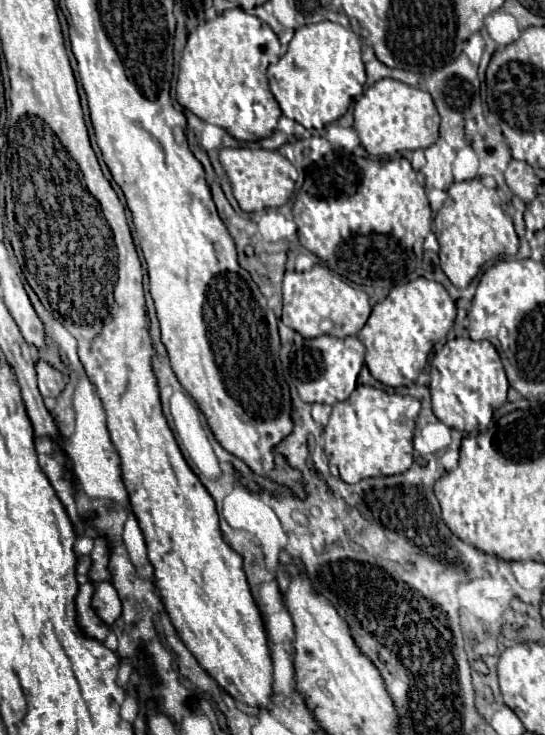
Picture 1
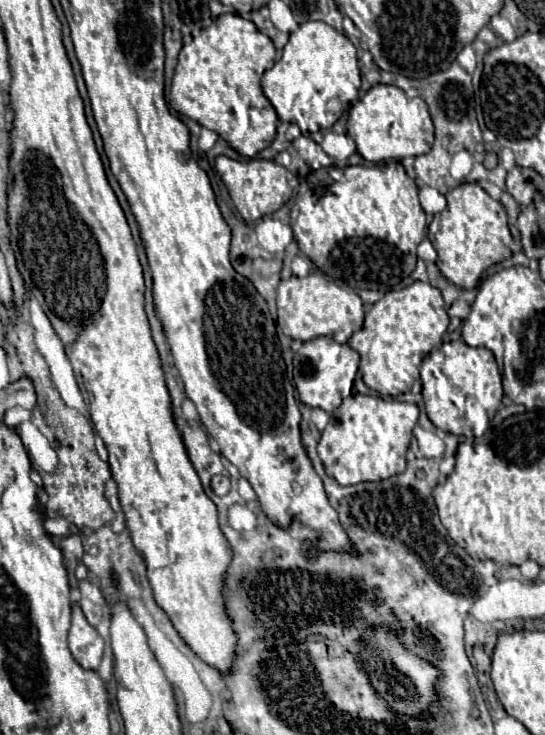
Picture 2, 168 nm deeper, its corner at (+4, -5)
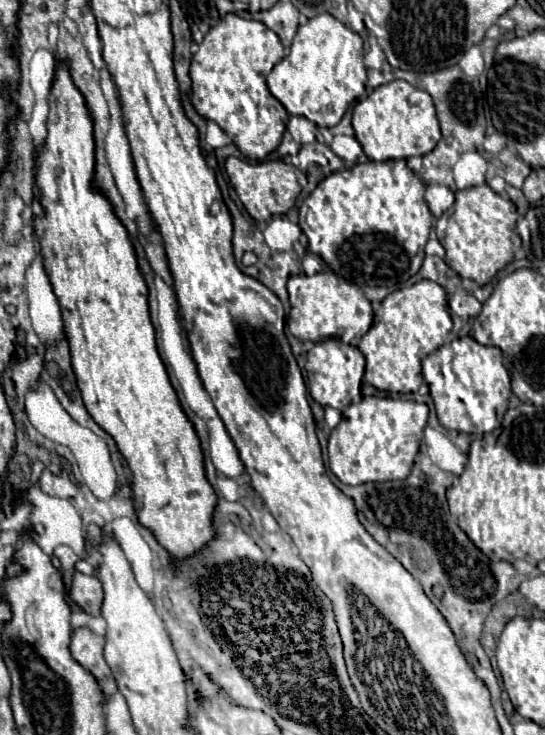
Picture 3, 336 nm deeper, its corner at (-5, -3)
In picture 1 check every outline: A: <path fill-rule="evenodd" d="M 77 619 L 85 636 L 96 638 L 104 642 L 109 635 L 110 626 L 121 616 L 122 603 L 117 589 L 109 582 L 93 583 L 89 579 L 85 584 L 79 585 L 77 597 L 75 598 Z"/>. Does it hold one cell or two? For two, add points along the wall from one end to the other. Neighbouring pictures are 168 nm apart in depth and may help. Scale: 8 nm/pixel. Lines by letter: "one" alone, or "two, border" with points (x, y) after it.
A: two, border (96, 583), (91, 597), (91, 607), (109, 626)

